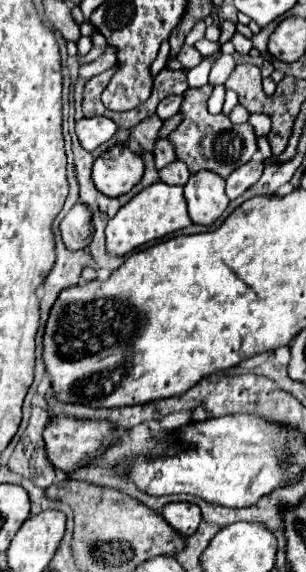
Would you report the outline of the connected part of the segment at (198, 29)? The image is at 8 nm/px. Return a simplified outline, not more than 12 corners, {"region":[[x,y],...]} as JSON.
{"region":[[199,20],[185,42],[193,46],[205,36],[205,20]]}

